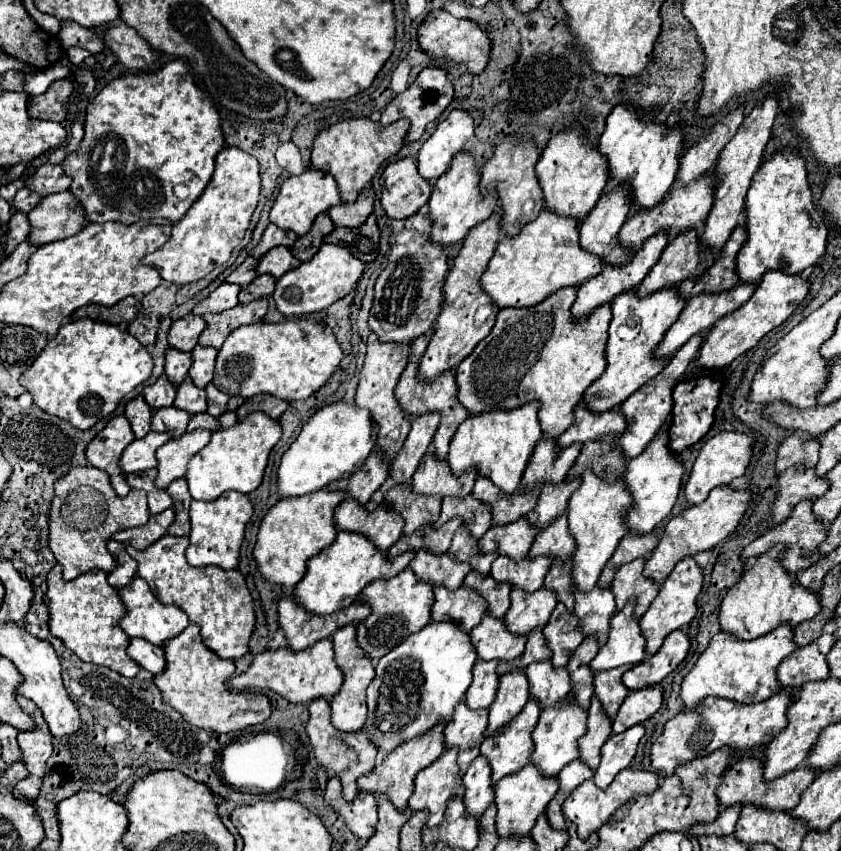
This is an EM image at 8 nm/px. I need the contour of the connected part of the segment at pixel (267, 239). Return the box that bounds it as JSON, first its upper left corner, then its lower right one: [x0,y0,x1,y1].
[251,224,297,258]

